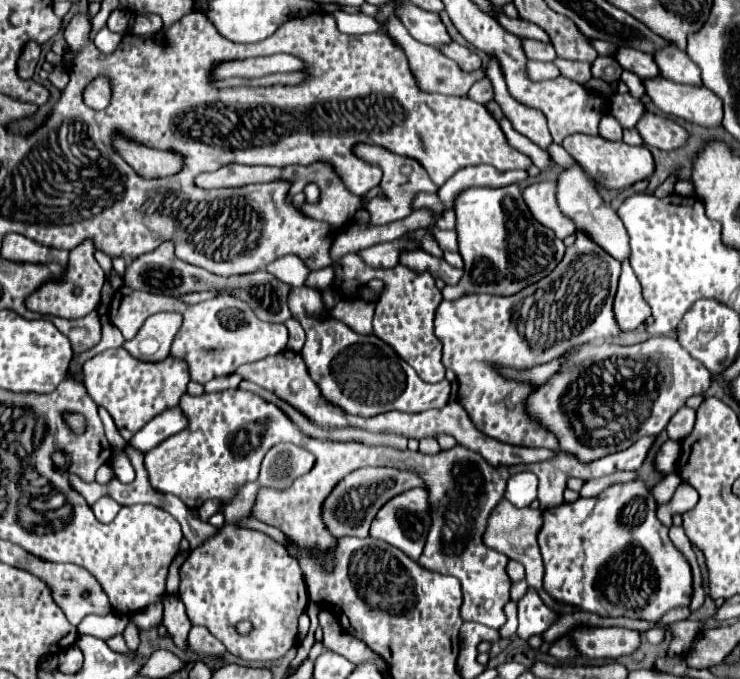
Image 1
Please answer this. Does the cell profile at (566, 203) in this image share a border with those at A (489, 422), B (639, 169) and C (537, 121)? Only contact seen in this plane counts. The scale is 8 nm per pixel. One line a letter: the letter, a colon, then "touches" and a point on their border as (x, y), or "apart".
A: touches (598, 246)
B: touches (585, 172)
C: apart

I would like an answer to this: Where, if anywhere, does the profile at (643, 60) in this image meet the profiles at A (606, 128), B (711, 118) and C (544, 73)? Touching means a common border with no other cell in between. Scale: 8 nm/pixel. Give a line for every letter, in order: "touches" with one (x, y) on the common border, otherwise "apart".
A: apart
B: touches (652, 77)
C: apart

